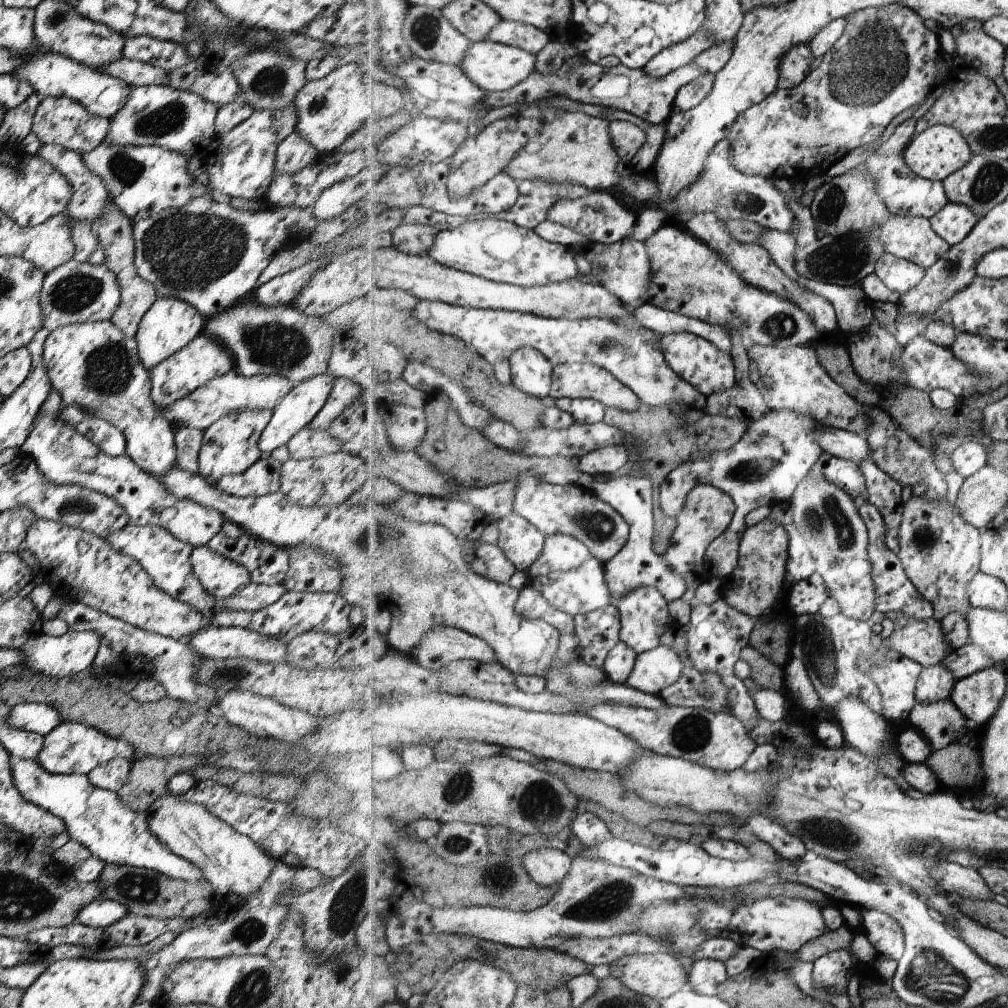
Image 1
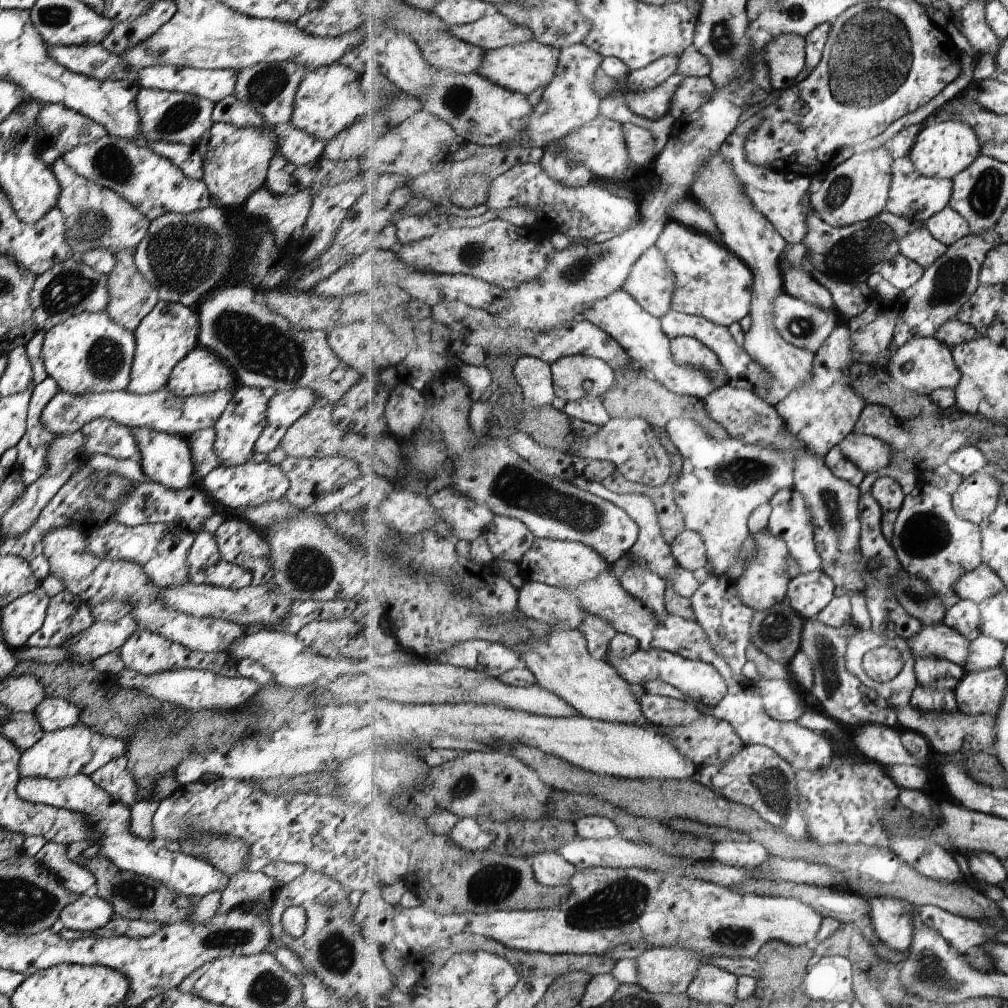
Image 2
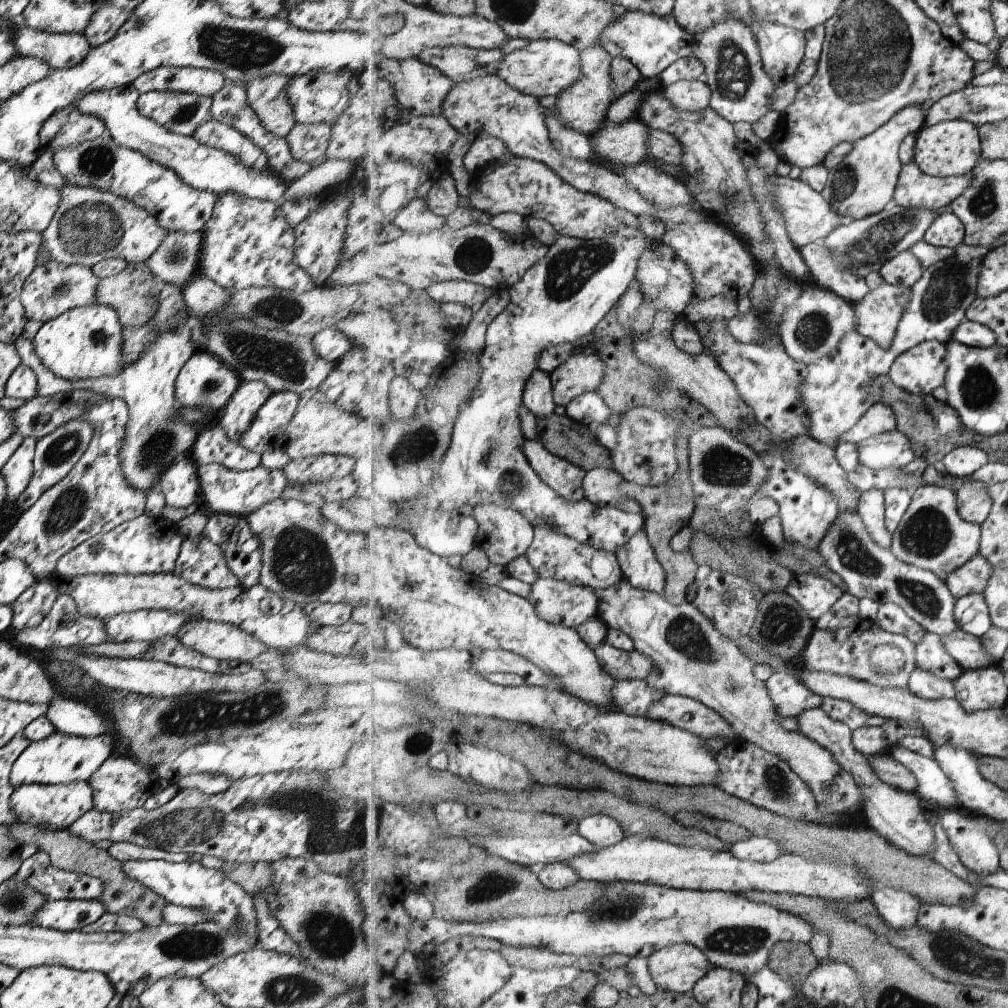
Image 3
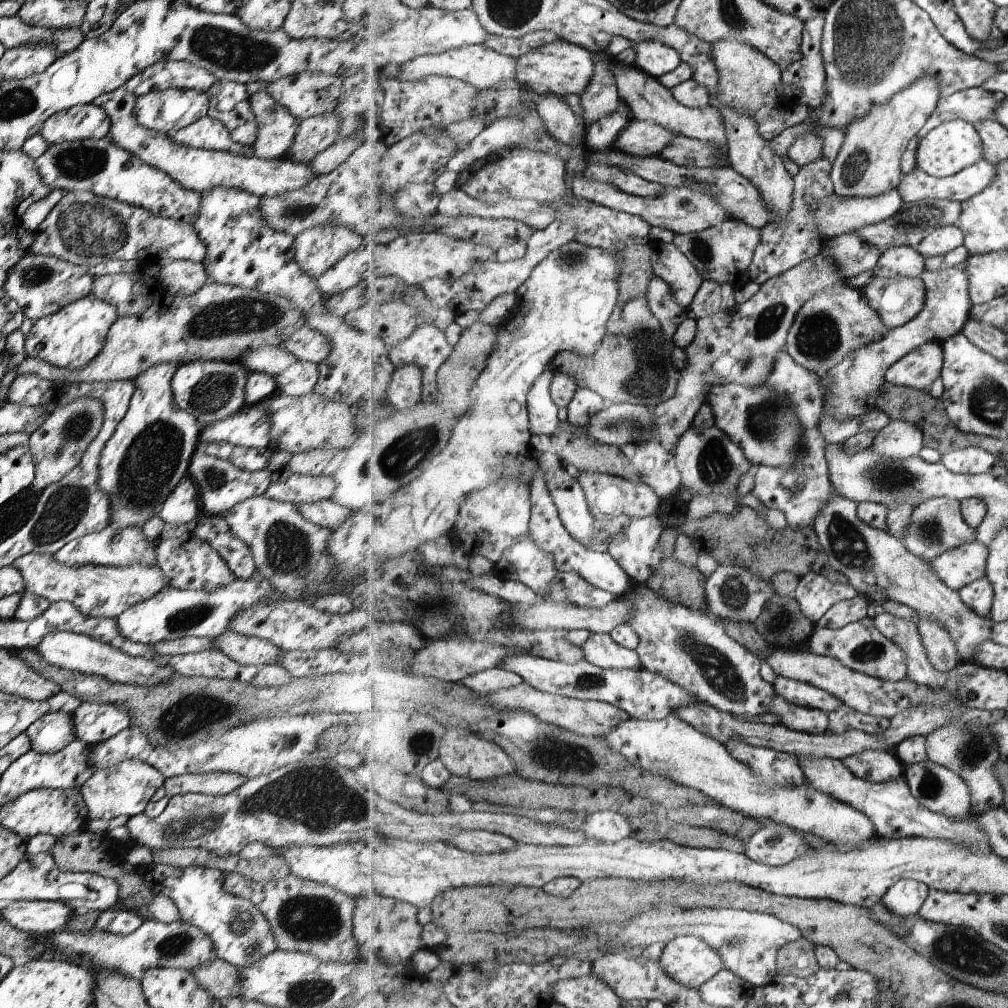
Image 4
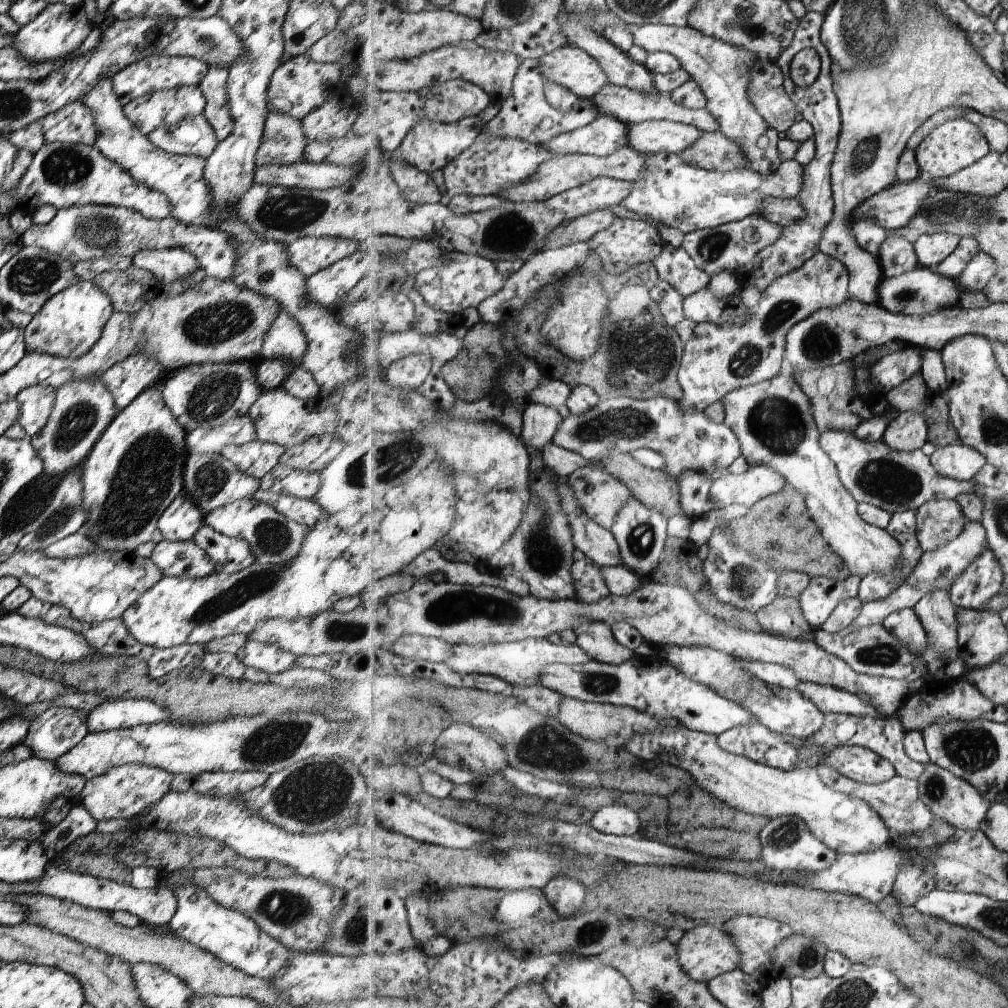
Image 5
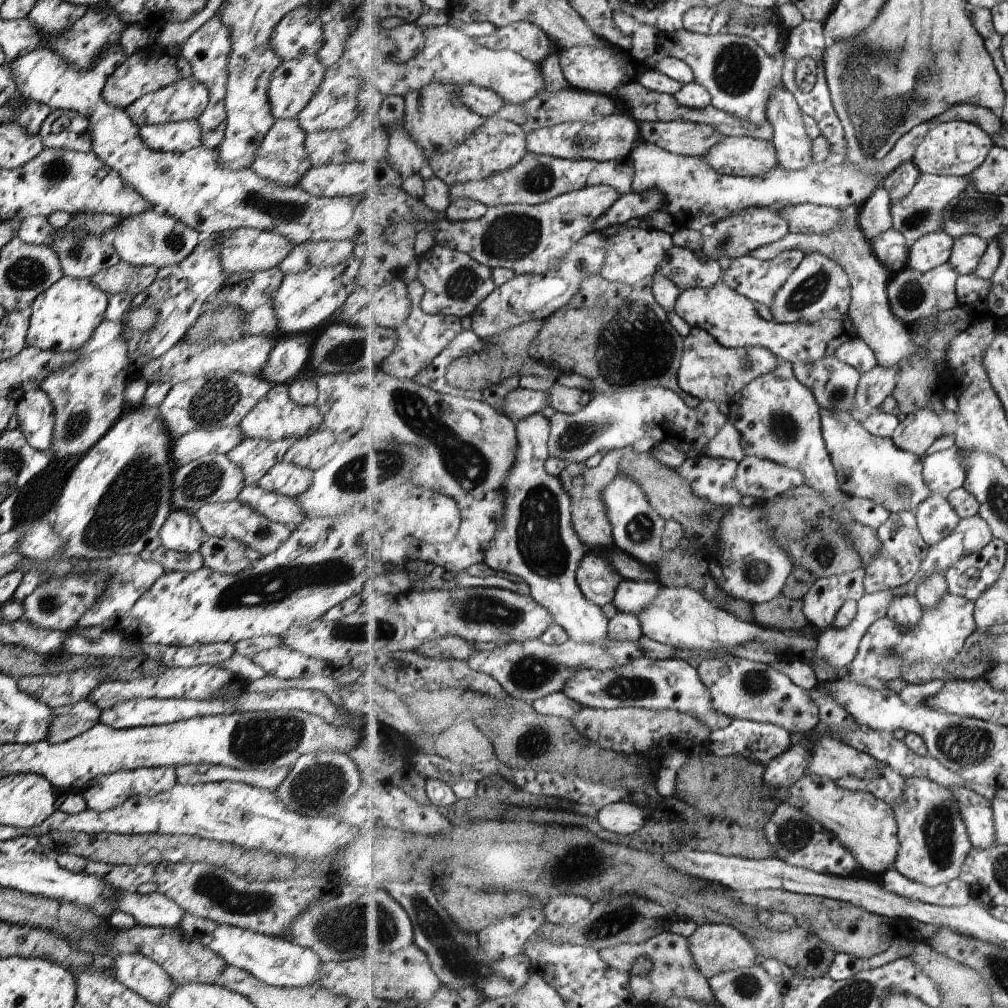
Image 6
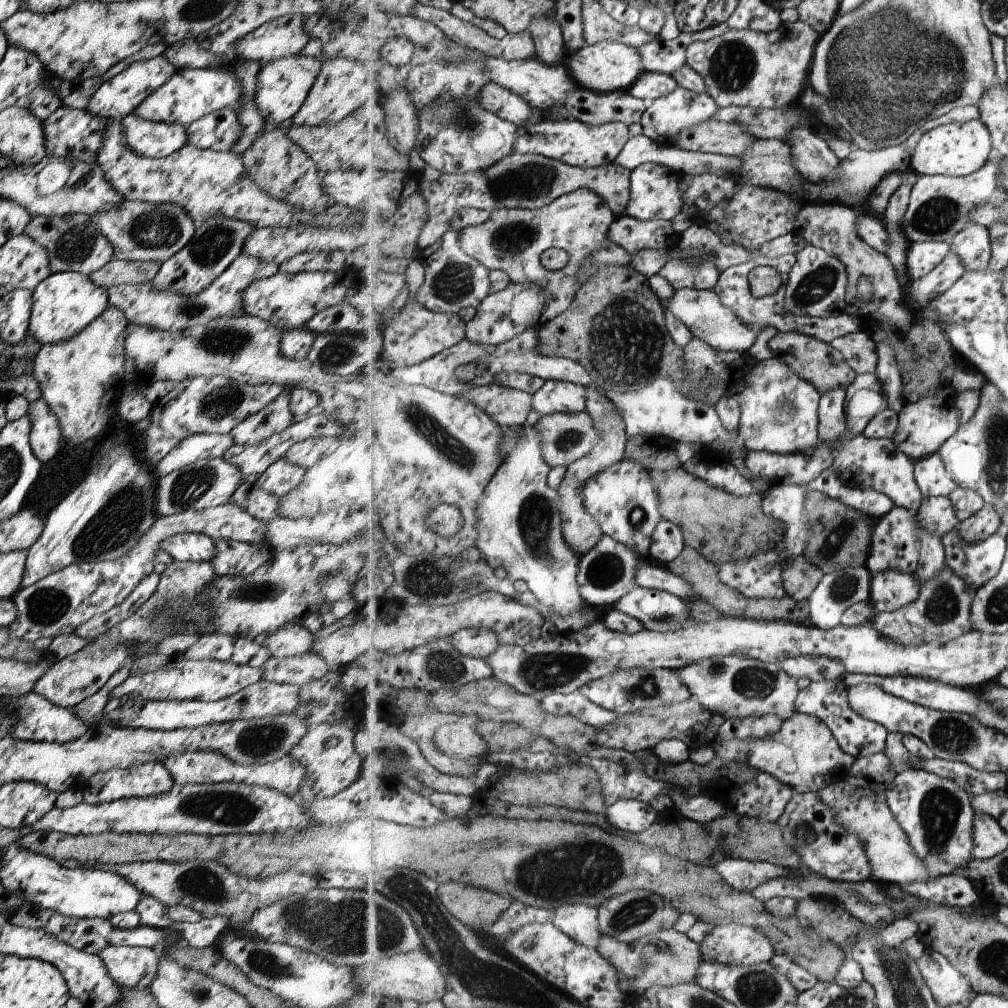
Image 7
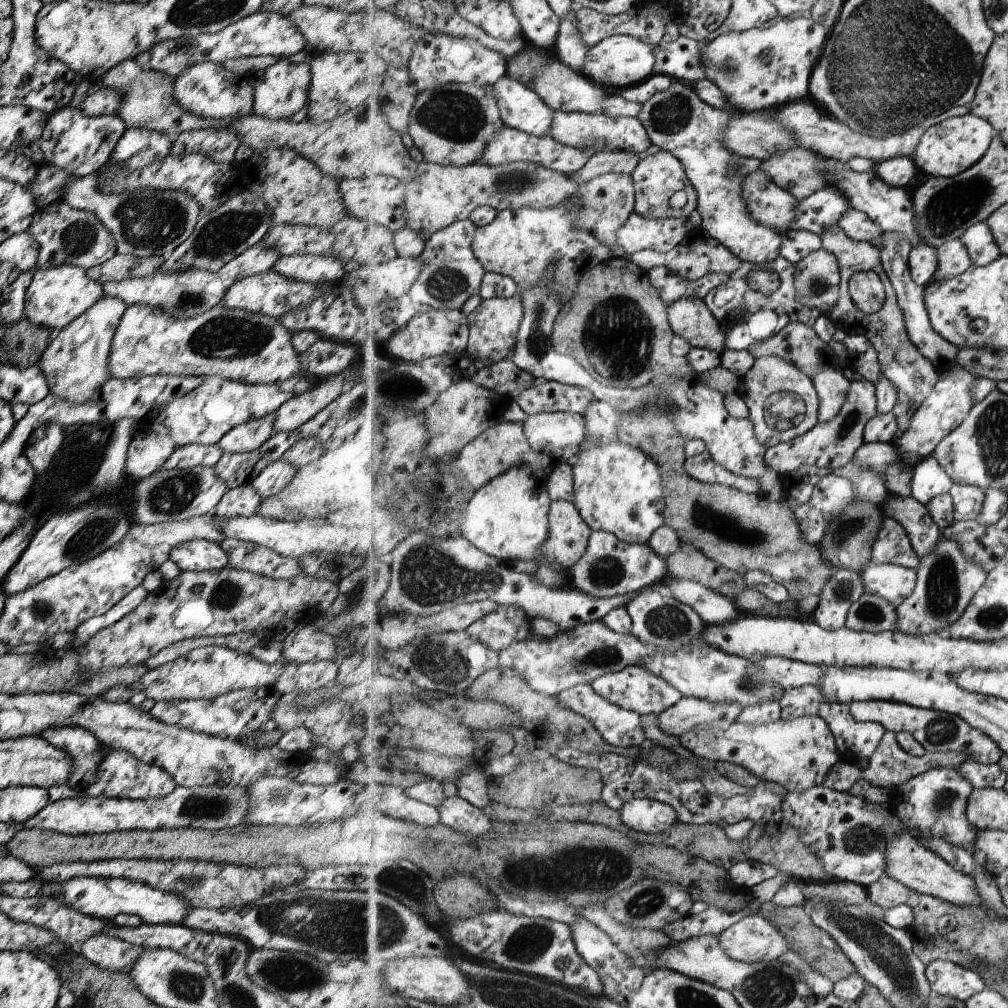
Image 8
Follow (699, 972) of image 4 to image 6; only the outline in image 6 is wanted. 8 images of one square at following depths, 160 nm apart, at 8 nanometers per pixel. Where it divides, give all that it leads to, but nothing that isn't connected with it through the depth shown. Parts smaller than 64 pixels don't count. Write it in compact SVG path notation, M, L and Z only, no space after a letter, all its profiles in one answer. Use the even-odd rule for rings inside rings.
M721 923L699 925L688 939L695 964L708 979L733 969L752 967L761 962L761 956L750 939L731 925Z

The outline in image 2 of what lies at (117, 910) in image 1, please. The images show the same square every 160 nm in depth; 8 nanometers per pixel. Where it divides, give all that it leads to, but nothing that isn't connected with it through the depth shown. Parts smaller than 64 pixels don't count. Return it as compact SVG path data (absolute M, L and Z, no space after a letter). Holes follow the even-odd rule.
M78 896L63 906L57 914L57 921L50 927L51 932L77 931L81 935L101 928L113 917L113 907L102 898Z

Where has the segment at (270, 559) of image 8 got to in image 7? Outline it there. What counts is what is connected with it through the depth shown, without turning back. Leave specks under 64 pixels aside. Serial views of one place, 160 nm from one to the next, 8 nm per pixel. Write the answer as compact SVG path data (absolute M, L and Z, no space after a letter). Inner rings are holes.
M217 539L214 549L214 558L211 557L209 562L213 565L215 576L249 574L270 557L270 550L261 543Z

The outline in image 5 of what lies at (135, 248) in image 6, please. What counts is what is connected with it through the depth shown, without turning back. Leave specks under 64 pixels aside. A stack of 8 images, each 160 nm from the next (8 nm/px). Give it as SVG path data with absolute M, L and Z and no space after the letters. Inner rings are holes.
M180 248L139 251L131 260L134 267L148 270L163 287L190 277L198 269L196 258Z

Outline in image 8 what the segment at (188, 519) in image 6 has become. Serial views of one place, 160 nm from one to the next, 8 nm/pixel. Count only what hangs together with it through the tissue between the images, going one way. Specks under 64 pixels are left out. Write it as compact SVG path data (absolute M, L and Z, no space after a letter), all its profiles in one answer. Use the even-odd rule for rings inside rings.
M193 539L174 546L168 554L167 560L173 561L180 571L208 571L219 570L226 566L226 554L219 544L205 539Z

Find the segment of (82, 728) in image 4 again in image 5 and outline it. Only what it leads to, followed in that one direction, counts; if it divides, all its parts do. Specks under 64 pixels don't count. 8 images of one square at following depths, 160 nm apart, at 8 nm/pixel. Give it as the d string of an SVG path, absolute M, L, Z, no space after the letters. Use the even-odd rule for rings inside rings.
M107 699L86 713L86 732L126 729L166 720L166 709L147 699Z

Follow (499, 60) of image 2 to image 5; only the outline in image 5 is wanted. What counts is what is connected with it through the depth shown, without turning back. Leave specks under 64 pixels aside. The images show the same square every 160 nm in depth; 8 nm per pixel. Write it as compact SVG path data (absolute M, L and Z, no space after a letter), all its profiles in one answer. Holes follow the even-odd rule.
M567 44L542 56L538 70L544 80L572 90L581 99L592 99L607 83L607 73L586 50Z

